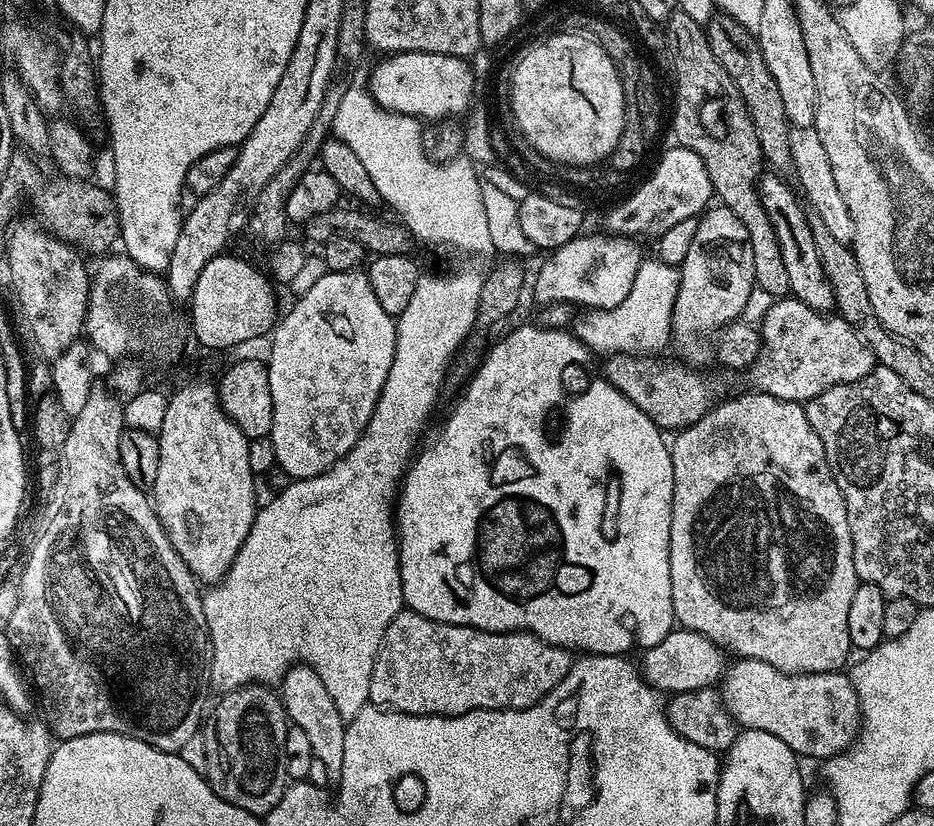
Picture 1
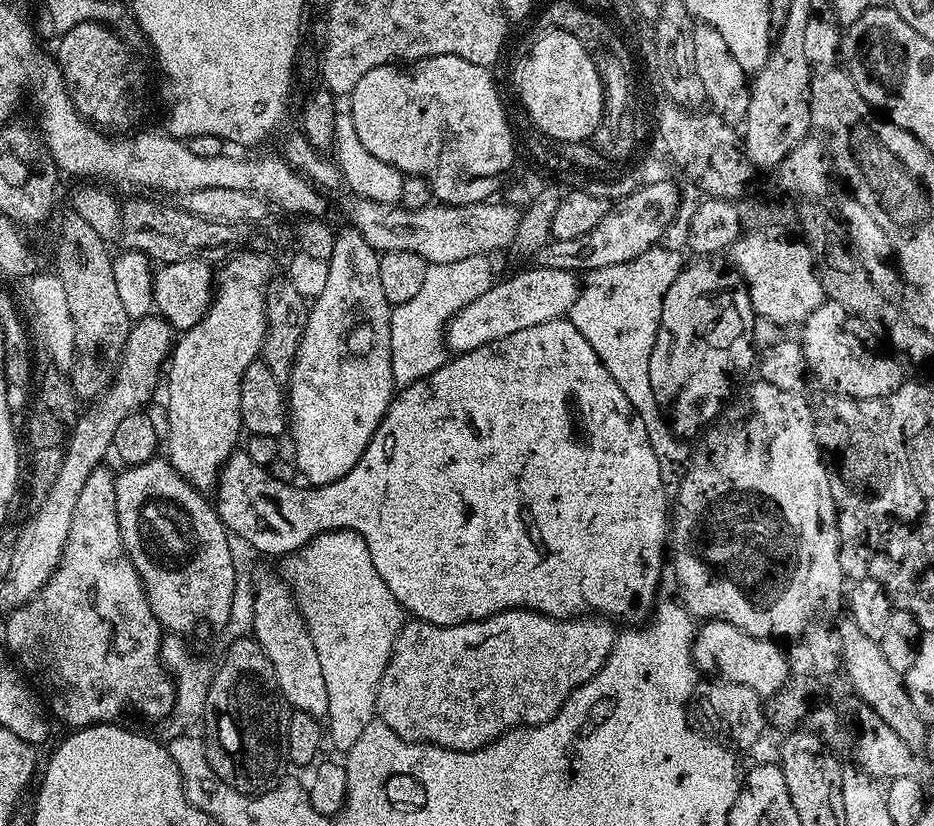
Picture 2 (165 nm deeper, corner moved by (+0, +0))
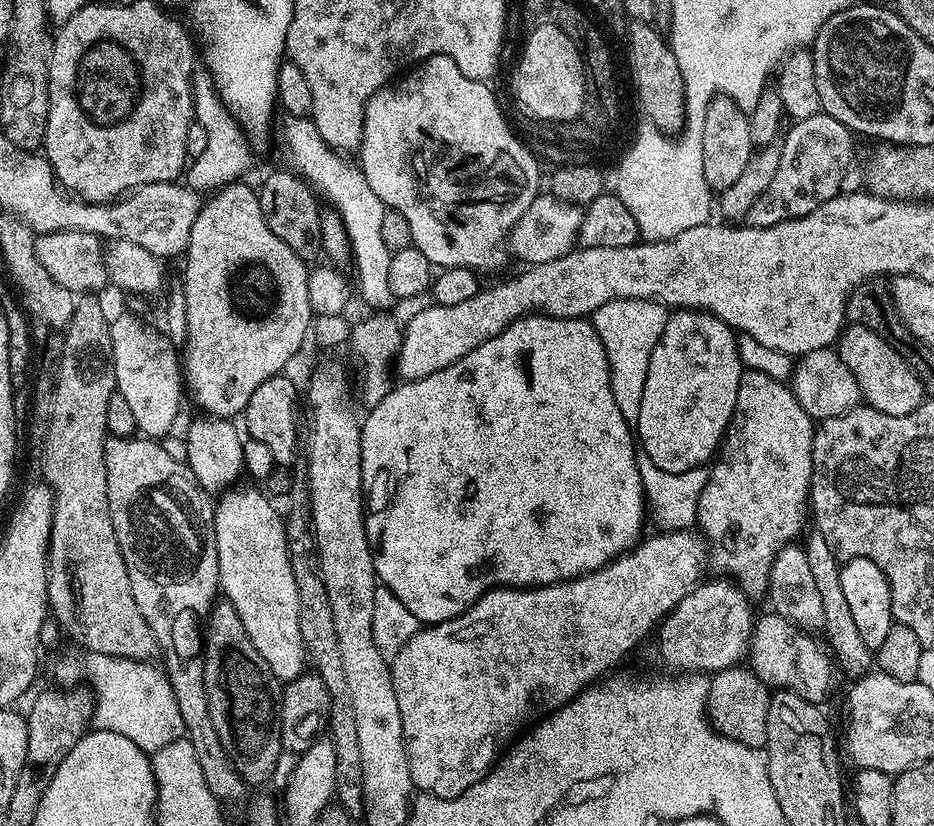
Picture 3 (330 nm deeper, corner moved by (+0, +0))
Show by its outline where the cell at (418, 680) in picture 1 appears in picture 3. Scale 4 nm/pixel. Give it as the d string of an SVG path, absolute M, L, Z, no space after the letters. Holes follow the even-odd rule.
M677 530L675 532L657 531L656 536L641 539L631 552L617 556L611 564L599 568L577 580L564 580L560 584L547 584L541 588L494 588L484 596L479 596L461 616L454 617L441 624L429 624L421 627L419 632L406 642L400 650L391 657L390 665L393 676L394 693L398 698L399 713L402 718L402 734L405 738L406 757L409 758L410 777L417 793L438 798L458 798L470 786L488 775L490 769L497 763L501 755L500 747L504 739L512 732L515 724L520 724L528 716L535 700L541 700L548 710L563 706L568 701L579 696L585 688L607 677L613 671L619 660L624 660L648 635L653 635L654 629L672 612L686 594L690 594L697 584L705 579L704 567L709 567L708 545L701 533L696 530Z

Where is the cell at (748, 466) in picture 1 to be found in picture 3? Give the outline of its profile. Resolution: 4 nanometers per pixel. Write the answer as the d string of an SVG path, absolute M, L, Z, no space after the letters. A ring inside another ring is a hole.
M745 371L740 377L740 385L738 386L738 398L734 406L734 414L732 422L728 426L728 431L724 433L723 441L718 449L718 455L715 457L714 463L711 465L708 481L702 490L702 494L698 498L698 514L696 515L696 524L702 533L708 545L708 558L711 567L717 568L717 573L723 574L725 577L731 578L735 583L739 584L749 597L763 597L768 590L768 579L770 578L770 570L772 563L781 548L785 544L793 543L797 539L796 535L800 531L803 533L804 519L807 521L810 516L810 489L812 487L812 433L814 431L814 421L806 414L806 410L802 410L802 406L798 406L798 398L794 398L791 387L783 380L775 380L770 378L770 374L762 374L761 372Z

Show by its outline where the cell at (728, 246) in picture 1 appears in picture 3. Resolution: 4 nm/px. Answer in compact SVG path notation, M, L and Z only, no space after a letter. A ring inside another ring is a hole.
M682 308L673 311L669 315L666 326L662 330L662 338L658 342L658 346L654 346L654 350L650 354L650 366L646 370L646 386L642 386L642 410L638 410L638 418L634 422L635 439L638 441L639 447L643 452L650 454L650 462L654 462L654 466L658 466L658 470L669 472L670 474L682 474L695 468L705 467L717 455L724 438L724 433L728 431L728 426L732 422L734 406L738 398L738 386L740 385L740 377L742 375L742 365L740 363L736 338L737 333L730 325L722 322L709 312Z

